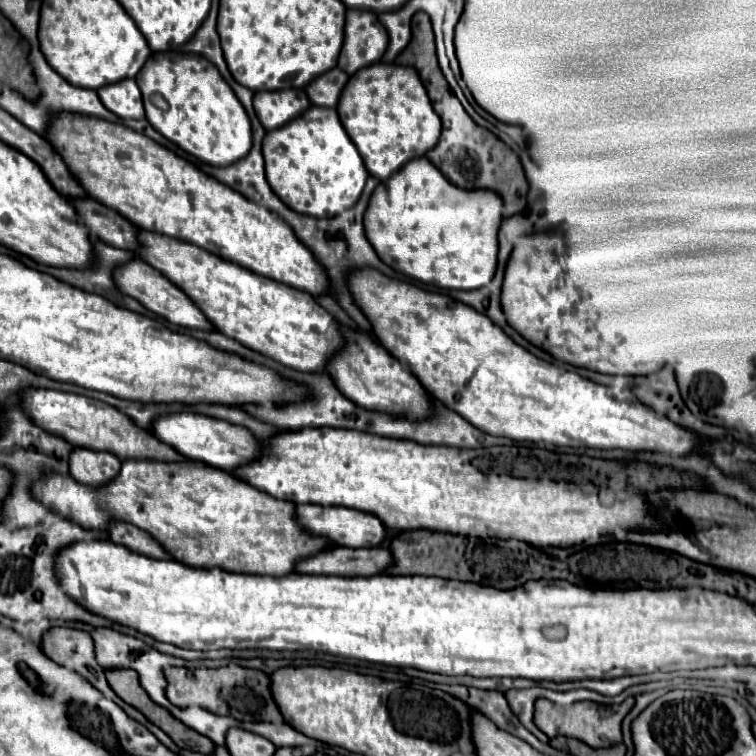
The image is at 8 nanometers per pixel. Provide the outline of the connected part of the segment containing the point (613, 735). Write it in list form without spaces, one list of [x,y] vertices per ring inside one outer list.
[[[539,699],[539,701],[535,701],[535,725],[549,739],[553,739],[557,735],[565,735],[565,737],[585,741],[593,749],[603,749],[603,747],[613,747],[613,745],[623,743],[621,721],[629,713],[631,707],[633,707],[633,699],[629,699],[629,703],[623,703],[619,707],[603,707],[603,705],[591,703],[591,701],[573,703],[573,705],[567,705],[567,707],[555,707],[551,701]]]

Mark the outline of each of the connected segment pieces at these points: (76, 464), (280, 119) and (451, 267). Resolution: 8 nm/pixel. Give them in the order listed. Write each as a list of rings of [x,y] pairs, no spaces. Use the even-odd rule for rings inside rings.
[[[73,447],[69,457],[71,475],[79,477],[79,481],[91,481],[91,485],[99,485],[99,481],[111,481],[119,469],[121,459],[115,453]]]
[[[283,89],[283,91],[257,91],[253,105],[261,125],[267,131],[271,131],[299,117],[299,113],[311,107],[311,101],[303,89]]]
[[[417,157],[415,161],[403,165],[403,169],[399,169],[399,173],[391,177],[391,181],[383,181],[375,189],[365,213],[365,233],[379,253],[379,259],[383,259],[389,267],[395,267],[395,271],[401,271],[423,283],[437,285],[441,289],[471,291],[489,285],[495,277],[499,253],[497,231],[501,221],[501,199],[495,191],[459,189],[457,185],[447,181],[443,173],[439,173],[439,169],[435,169],[435,165],[427,161],[427,157]]]

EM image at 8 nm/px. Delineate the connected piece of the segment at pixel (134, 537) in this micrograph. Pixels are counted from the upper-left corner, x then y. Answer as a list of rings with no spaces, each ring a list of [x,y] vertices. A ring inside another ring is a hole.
[[[115,523],[109,529],[109,539],[119,541],[119,545],[127,545],[129,549],[135,549],[135,553],[147,553],[147,557],[159,557],[159,559],[169,559],[171,553],[155,541],[147,531],[141,531],[135,525],[121,525]]]

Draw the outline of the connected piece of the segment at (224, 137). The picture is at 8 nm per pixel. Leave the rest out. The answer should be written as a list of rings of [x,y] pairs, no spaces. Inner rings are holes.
[[[153,53],[147,59],[147,65],[143,65],[143,69],[135,77],[135,81],[143,93],[143,103],[145,103],[145,113],[147,113],[149,123],[163,137],[177,143],[183,151],[195,155],[197,159],[201,159],[213,167],[227,167],[227,165],[233,165],[233,163],[241,161],[243,157],[247,157],[247,153],[251,151],[251,145],[253,145],[251,121],[249,121],[247,111],[239,103],[237,95],[233,93],[233,89],[225,83],[221,73],[217,71],[217,67],[199,55],[193,55],[193,57],[165,57],[165,55],[169,55],[169,53]],[[157,93],[161,97],[165,97],[165,101],[169,103],[167,111],[161,111],[159,107],[153,105],[151,97]]]

